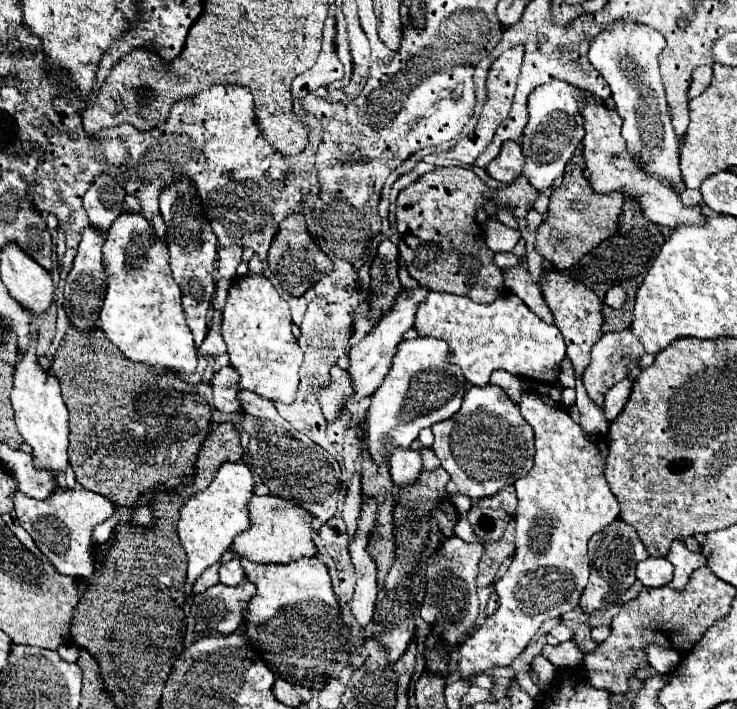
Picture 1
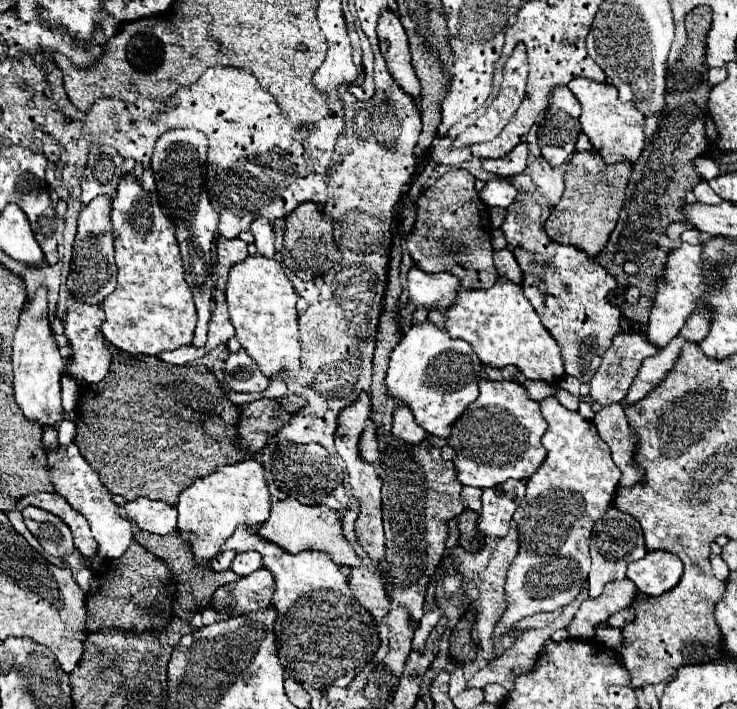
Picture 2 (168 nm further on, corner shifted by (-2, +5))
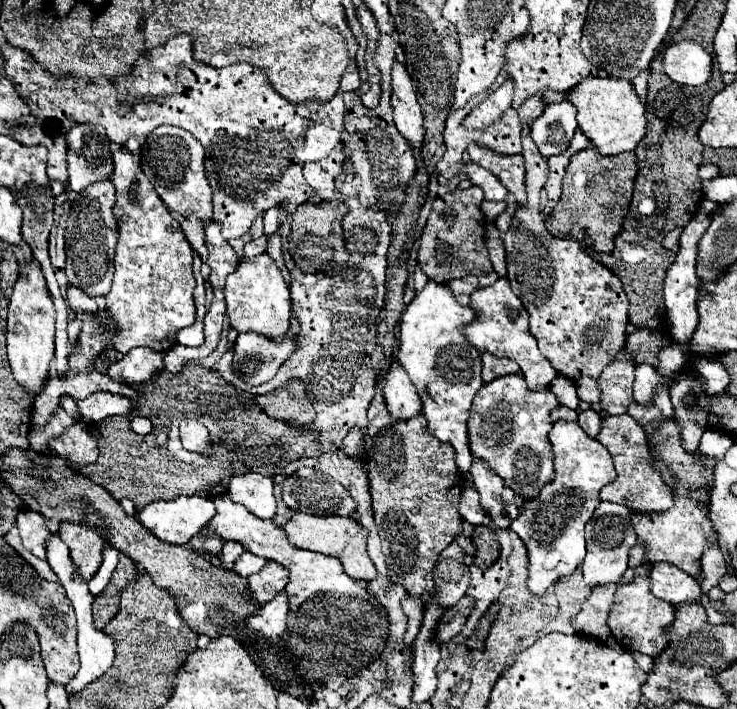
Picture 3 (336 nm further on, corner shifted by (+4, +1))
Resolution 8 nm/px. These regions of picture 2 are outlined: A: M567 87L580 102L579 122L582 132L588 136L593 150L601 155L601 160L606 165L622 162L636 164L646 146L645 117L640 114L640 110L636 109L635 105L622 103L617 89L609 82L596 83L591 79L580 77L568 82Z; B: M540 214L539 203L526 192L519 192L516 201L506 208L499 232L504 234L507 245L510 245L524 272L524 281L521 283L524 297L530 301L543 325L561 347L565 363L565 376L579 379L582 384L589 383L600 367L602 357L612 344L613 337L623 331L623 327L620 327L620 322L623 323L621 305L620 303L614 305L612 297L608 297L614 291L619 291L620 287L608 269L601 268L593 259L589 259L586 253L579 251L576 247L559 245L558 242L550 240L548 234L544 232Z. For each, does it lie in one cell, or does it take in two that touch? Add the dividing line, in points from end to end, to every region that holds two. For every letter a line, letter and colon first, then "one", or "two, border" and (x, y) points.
A: one
B: one

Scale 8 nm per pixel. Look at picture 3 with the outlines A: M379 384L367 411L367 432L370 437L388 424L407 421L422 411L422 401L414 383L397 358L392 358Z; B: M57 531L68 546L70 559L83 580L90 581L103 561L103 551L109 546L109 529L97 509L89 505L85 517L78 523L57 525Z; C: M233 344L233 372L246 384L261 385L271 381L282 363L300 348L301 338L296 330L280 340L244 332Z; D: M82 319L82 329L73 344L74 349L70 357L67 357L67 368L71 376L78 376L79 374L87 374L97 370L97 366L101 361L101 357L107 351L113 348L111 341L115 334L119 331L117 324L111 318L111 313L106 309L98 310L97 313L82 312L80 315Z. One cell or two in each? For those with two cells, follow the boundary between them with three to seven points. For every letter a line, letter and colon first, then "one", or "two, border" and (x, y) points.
A: two, border (380, 385), (387, 411), (396, 420)
B: one
C: one
D: one

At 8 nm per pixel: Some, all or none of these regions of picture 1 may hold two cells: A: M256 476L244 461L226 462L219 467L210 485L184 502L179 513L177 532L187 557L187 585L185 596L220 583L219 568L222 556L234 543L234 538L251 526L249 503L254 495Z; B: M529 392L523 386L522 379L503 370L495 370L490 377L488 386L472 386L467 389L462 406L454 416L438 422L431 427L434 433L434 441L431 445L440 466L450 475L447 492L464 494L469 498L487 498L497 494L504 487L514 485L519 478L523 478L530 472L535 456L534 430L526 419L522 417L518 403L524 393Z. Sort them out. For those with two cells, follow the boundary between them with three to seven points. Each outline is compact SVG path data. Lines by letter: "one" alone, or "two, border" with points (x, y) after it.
A: two, border (221, 560), (210, 565), (195, 580), (192, 587), (195, 592)
B: two, border (489, 384), (496, 384), (516, 405)

